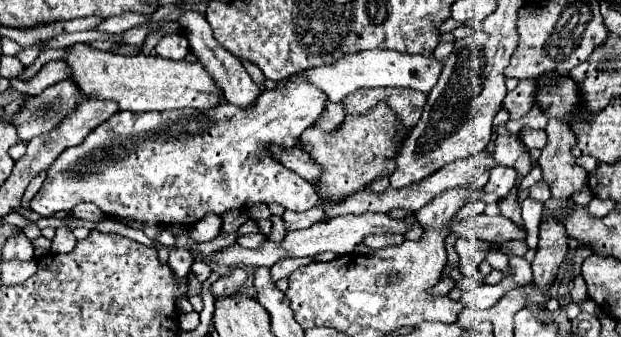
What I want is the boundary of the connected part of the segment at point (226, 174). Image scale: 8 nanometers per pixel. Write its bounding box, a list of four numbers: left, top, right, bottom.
[30,77,326,229]

